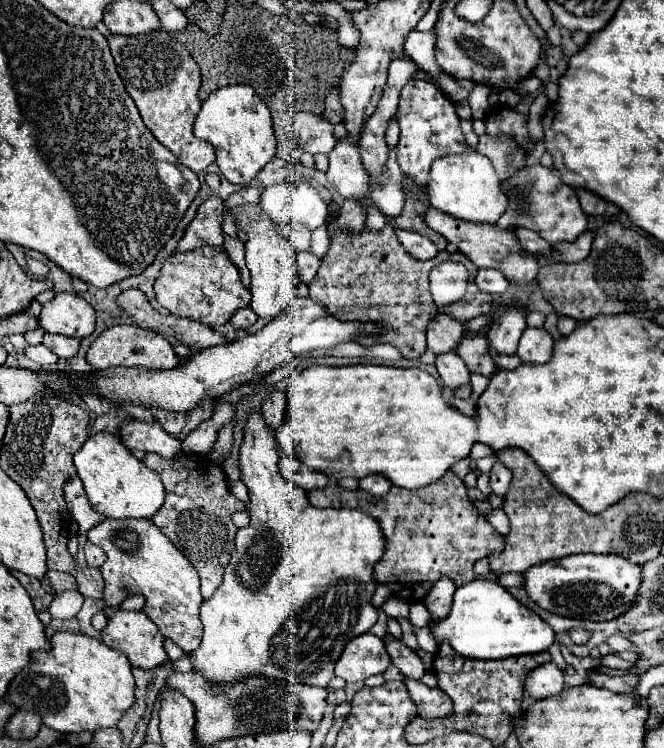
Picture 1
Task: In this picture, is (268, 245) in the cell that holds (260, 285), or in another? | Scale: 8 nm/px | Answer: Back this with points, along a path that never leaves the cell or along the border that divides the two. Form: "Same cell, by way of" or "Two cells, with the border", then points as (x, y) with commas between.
Same cell, by way of (265, 267)

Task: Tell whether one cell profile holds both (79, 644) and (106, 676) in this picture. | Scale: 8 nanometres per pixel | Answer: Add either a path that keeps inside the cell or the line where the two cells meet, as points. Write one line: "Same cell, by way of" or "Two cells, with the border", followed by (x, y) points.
Same cell, by way of (99, 668)

